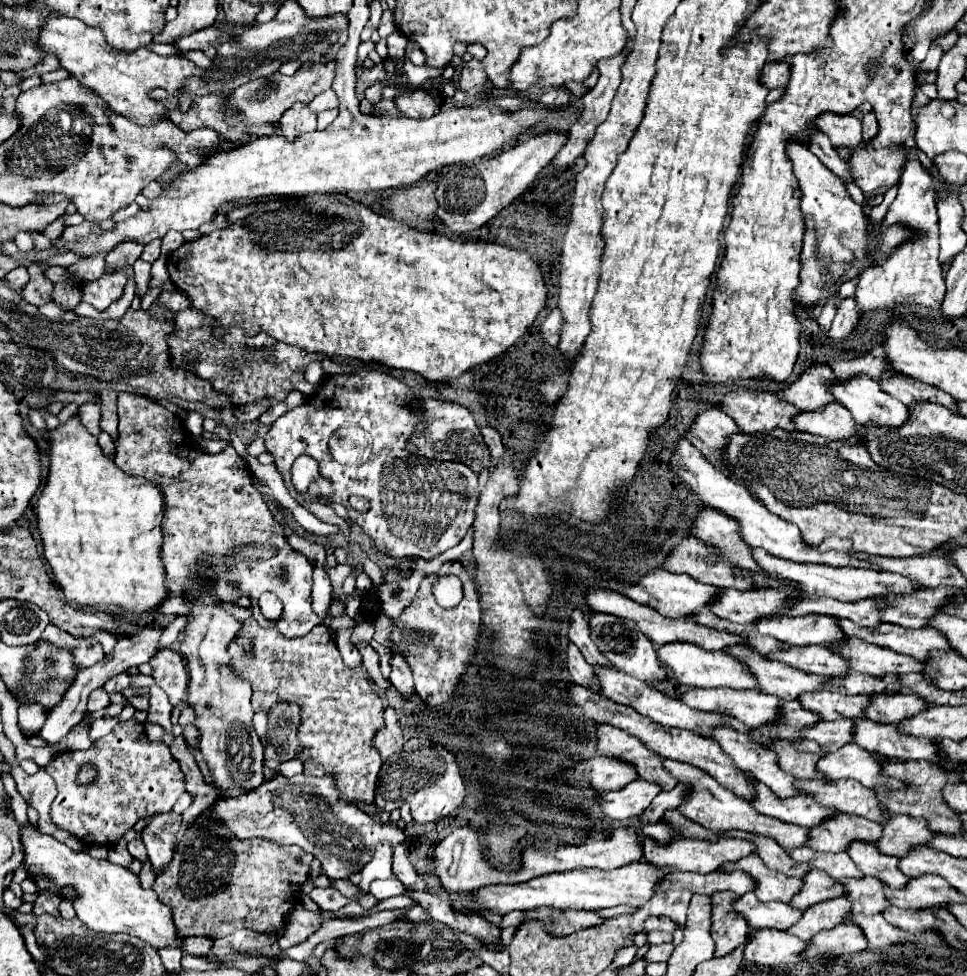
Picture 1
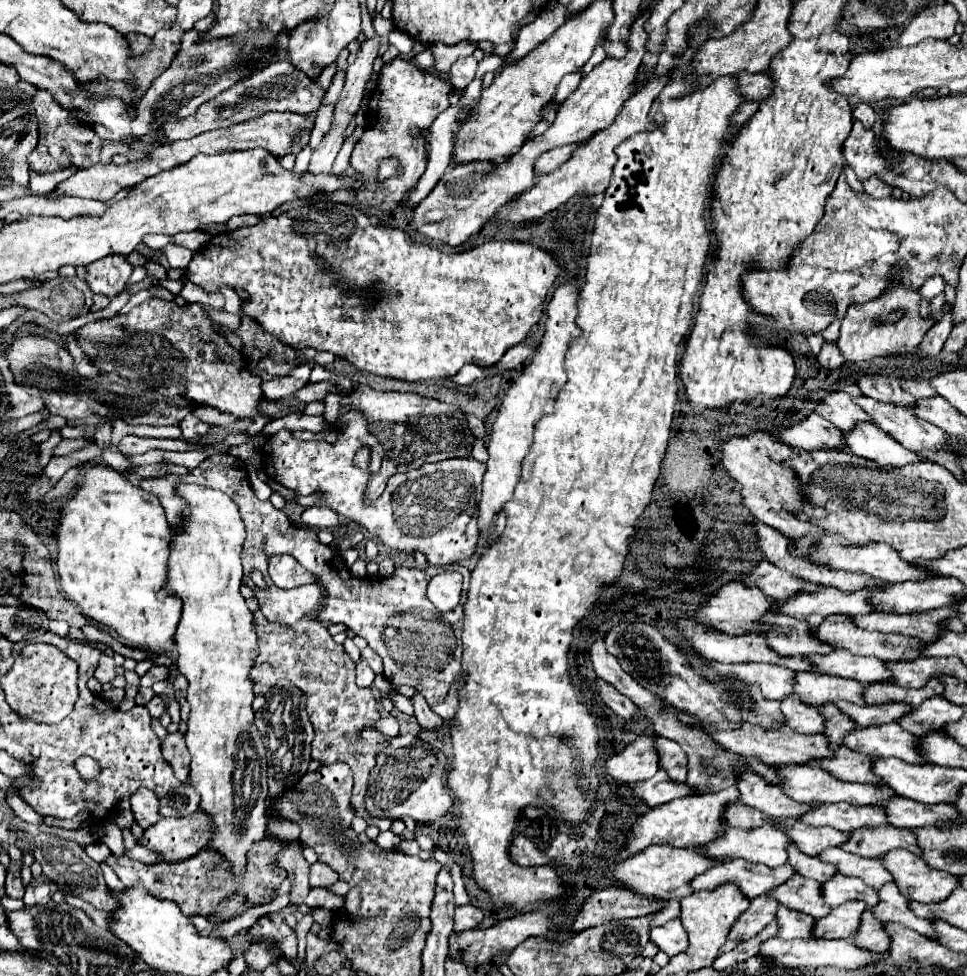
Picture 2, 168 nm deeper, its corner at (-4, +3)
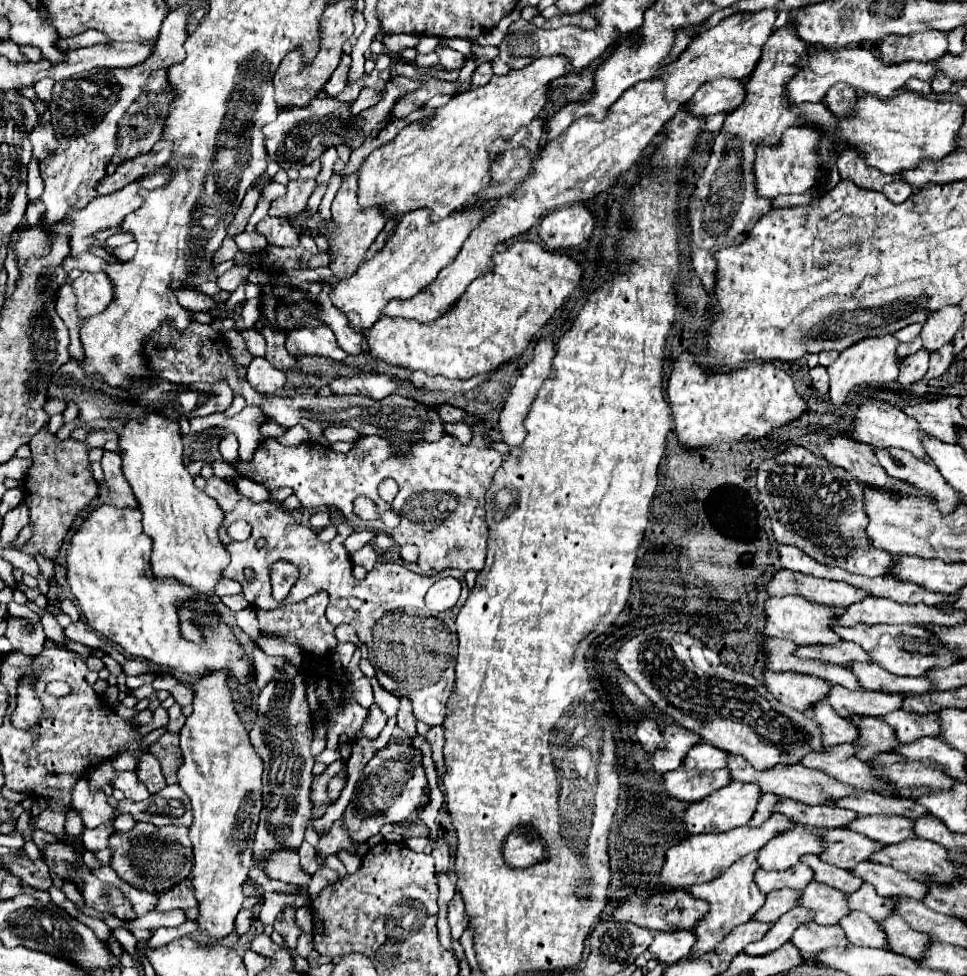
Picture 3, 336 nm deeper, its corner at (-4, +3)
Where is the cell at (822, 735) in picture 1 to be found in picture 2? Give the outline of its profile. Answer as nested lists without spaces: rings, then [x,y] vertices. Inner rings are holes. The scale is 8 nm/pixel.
[[[896,722],[850,730],[850,734],[844,738],[844,744],[850,750],[866,756],[896,756],[912,764],[924,764],[924,760],[914,750],[914,734],[902,730]]]

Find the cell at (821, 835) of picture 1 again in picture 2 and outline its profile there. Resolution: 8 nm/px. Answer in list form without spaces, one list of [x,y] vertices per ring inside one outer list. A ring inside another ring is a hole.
[[[878,826],[878,830],[852,830],[850,838],[838,848],[864,858],[882,858],[894,848],[906,848],[914,854],[920,854],[914,834],[894,826]]]

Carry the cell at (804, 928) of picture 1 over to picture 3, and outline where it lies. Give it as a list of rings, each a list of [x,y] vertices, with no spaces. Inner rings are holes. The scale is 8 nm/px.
[[[850,912],[842,918],[840,926],[846,930],[846,936],[852,946],[866,946],[866,948],[888,948],[886,934],[878,926],[878,922],[866,918],[862,912]]]

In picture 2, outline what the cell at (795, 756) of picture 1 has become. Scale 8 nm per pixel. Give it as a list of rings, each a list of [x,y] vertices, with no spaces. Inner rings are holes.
[[[844,744],[838,750],[840,750],[840,756],[822,758],[822,762],[812,762],[812,764],[826,768],[826,772],[834,774],[834,778],[842,778],[846,782],[864,782],[864,784],[880,782],[878,776],[874,776],[870,770],[868,756],[856,754],[848,750]]]

